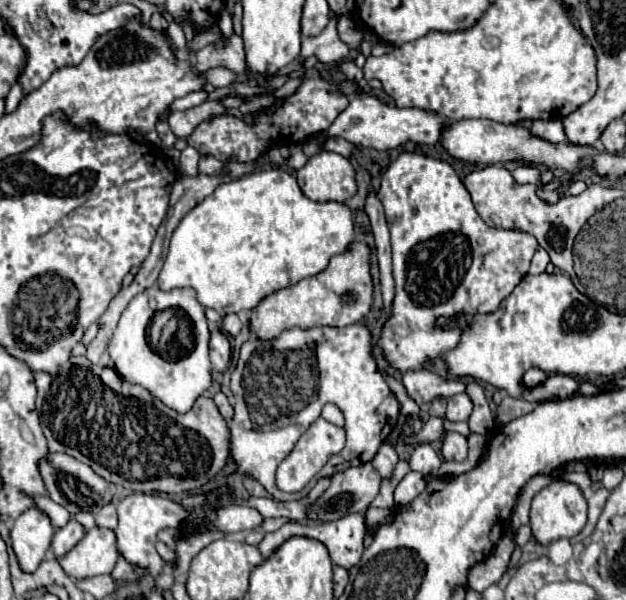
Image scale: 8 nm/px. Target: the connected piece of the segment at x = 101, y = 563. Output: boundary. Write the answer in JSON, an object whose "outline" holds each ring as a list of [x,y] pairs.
{"outline":[[[93,526],[77,546],[59,558],[61,568],[75,578],[87,578],[111,572],[119,554],[115,548],[115,532]]]}

